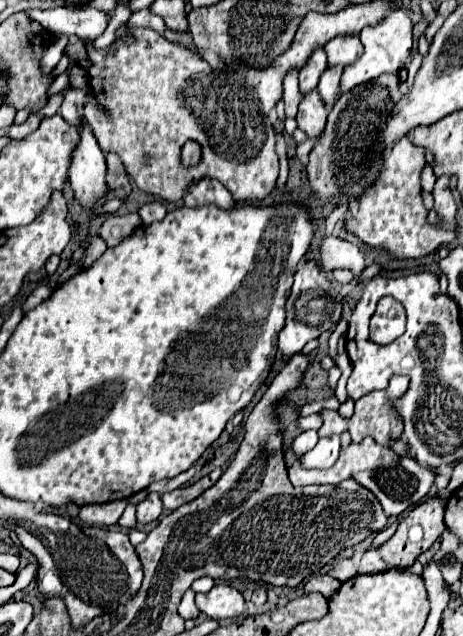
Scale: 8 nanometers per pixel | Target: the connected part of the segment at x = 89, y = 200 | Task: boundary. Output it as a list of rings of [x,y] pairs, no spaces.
[[[82,115],[80,139],[72,151],[72,163],[68,169],[68,179],[74,189],[76,199],[84,209],[92,209],[106,197],[106,153],[100,151],[88,121]]]

